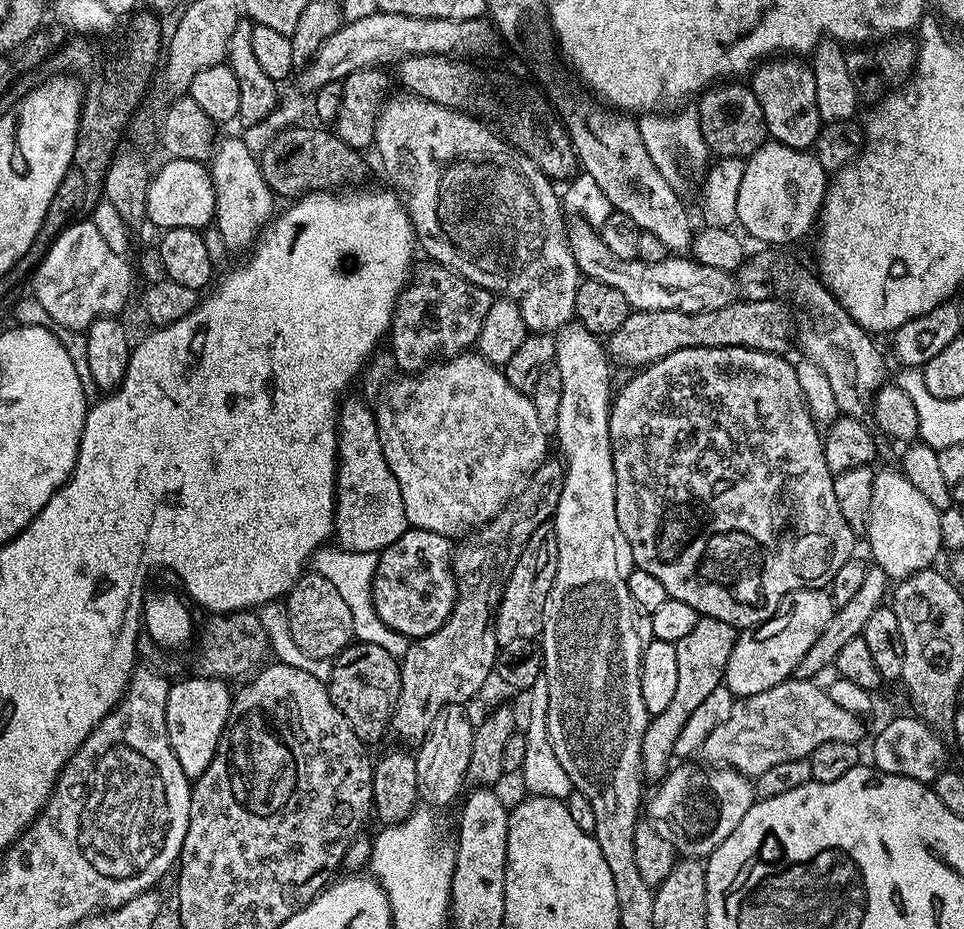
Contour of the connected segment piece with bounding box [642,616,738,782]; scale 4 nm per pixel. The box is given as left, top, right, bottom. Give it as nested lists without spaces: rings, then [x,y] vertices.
[[[701,616],[698,626],[694,626],[694,630],[690,630],[690,634],[682,638],[682,642],[675,644],[678,654],[678,686],[674,699],[670,706],[666,706],[666,710],[662,710],[662,714],[649,719],[648,729],[642,738],[642,771],[649,781],[659,782],[668,775],[674,760],[674,742],[678,740],[678,734],[682,732],[686,718],[690,718],[692,711],[713,690],[721,687],[726,662],[730,658],[730,650],[734,650],[737,635],[737,629],[732,625],[718,622],[718,618]]]

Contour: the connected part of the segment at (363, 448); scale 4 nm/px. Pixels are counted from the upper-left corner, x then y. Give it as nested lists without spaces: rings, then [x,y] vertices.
[[[363,399],[347,400],[338,408],[334,540],[346,550],[379,554],[386,546],[398,542],[410,525],[406,518],[406,506],[402,502],[402,490],[398,490],[398,478],[394,478],[382,454],[375,411],[371,407],[367,408]]]

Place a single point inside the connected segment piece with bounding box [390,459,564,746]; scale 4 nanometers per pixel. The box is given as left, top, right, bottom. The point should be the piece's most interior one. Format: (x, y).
(448, 667)

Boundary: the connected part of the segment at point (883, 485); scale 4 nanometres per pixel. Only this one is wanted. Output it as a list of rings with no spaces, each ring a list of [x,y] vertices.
[[[895,467],[884,468],[877,471],[872,478],[872,492],[868,495],[868,548],[872,551],[875,567],[881,568],[888,575],[889,581],[899,582],[905,580],[910,574],[921,572],[933,563],[932,559],[940,552],[940,516],[941,509],[936,508],[926,494],[921,494],[904,477],[904,473]]]

